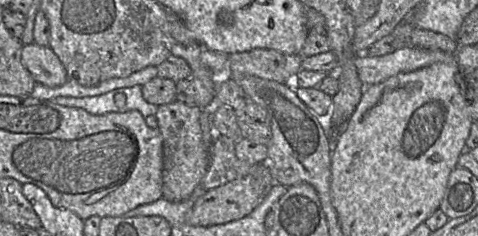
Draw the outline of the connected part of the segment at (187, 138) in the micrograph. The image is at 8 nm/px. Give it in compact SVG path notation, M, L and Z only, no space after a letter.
M174 100L171 103L160 105L155 114L158 121L158 129L163 138L163 170L162 170L162 197L170 202L187 200L200 185L209 166L209 146L203 140L199 118L201 109L190 106L181 101Z

